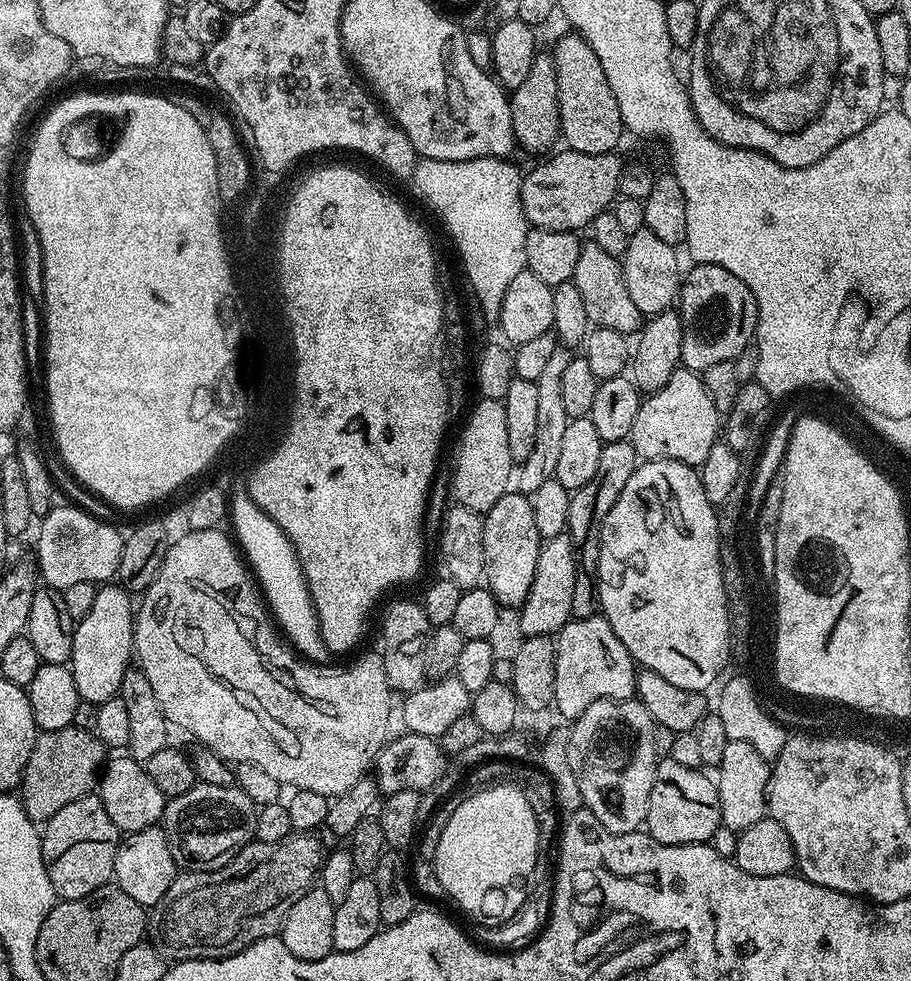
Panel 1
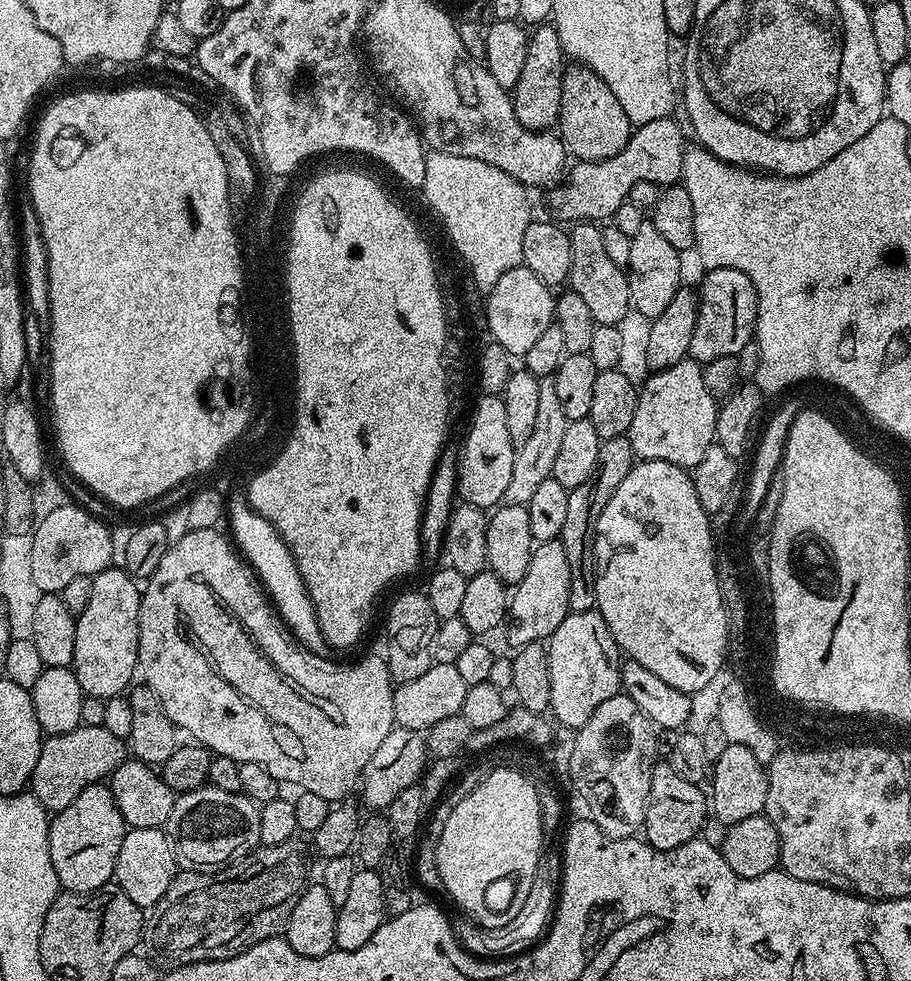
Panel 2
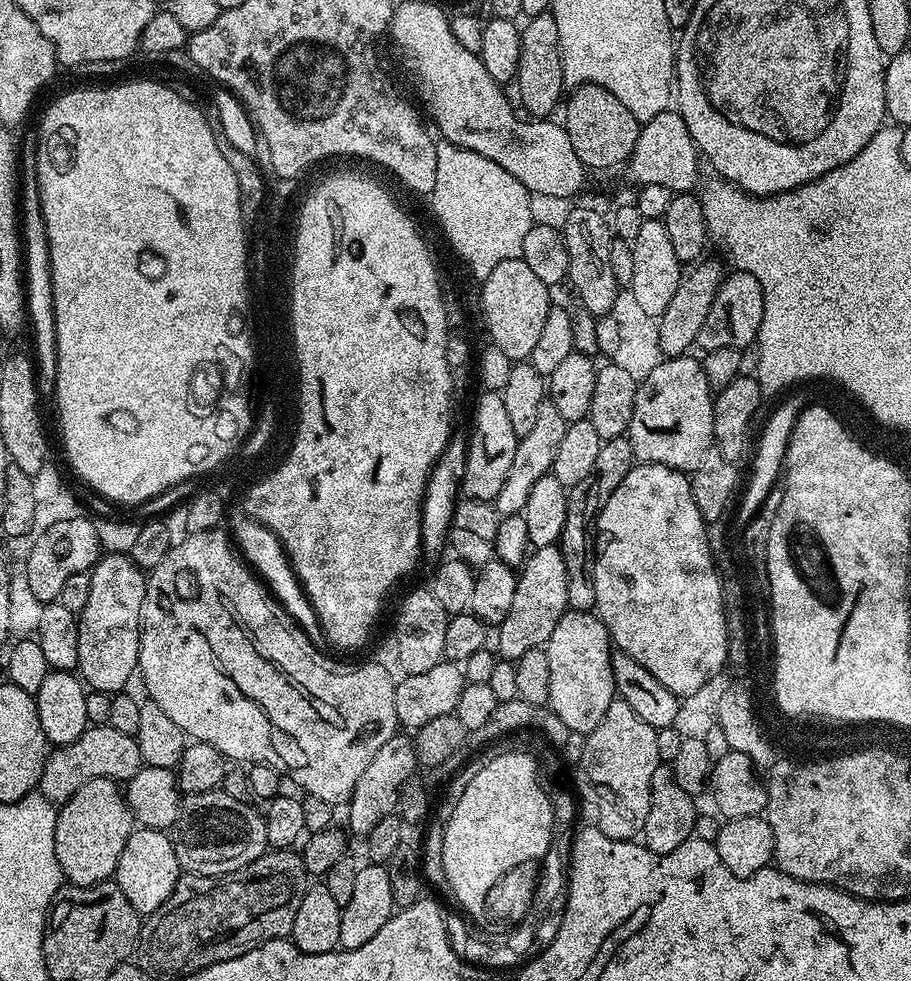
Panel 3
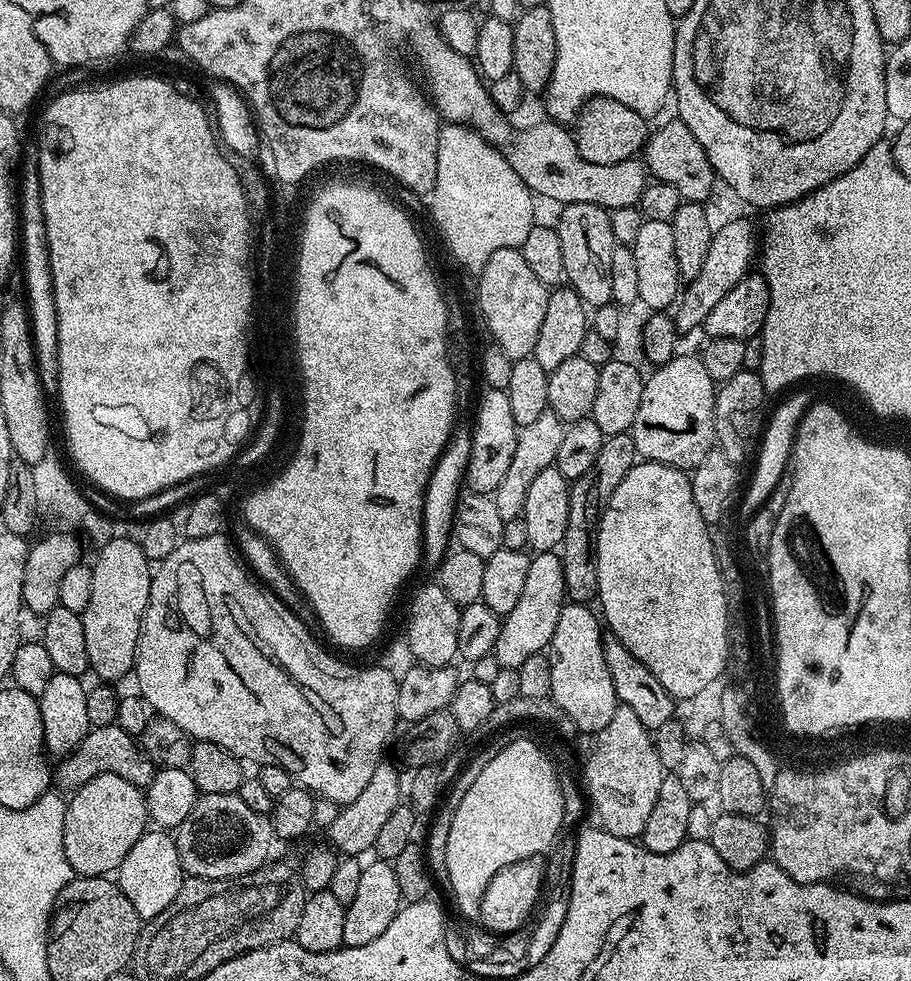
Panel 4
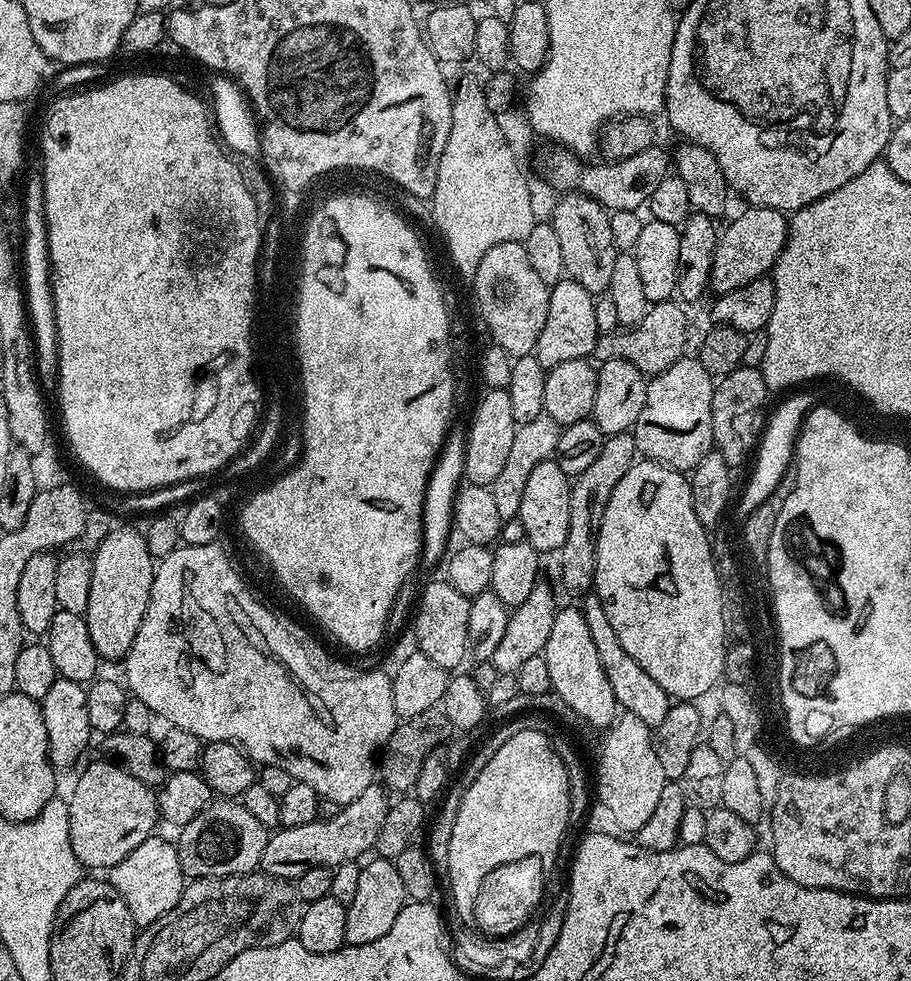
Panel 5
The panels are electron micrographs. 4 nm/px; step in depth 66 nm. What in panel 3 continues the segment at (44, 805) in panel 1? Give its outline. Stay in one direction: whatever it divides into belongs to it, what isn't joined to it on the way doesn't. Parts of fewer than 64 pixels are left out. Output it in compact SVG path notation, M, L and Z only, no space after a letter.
M109 724L88 727L74 742L53 747L44 760L44 769L38 789L39 795L45 796L53 804L64 804L90 778L106 778L117 782L126 782L138 774L142 767L138 742L130 734L121 734Z

